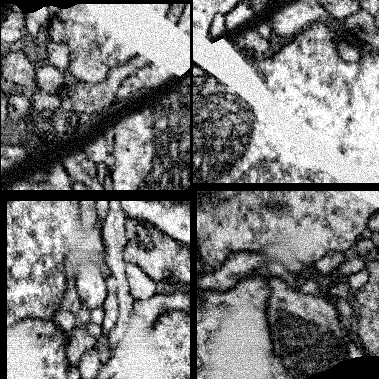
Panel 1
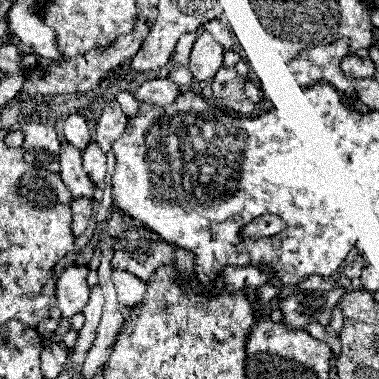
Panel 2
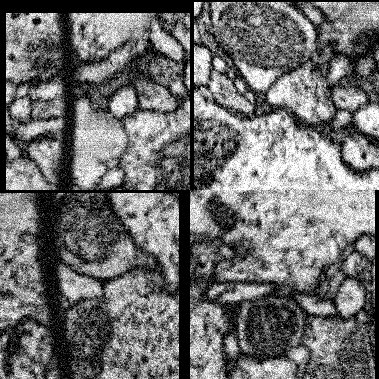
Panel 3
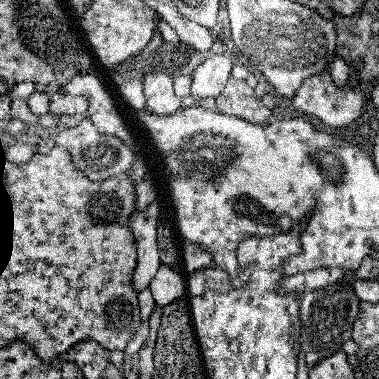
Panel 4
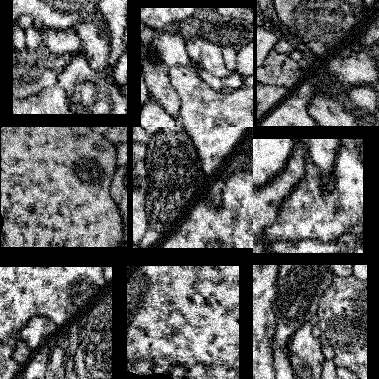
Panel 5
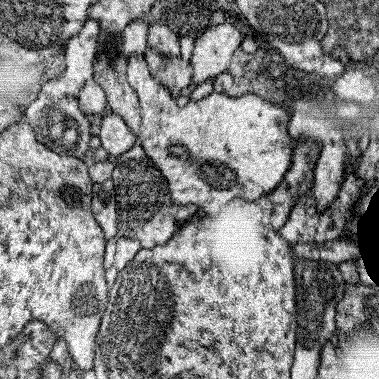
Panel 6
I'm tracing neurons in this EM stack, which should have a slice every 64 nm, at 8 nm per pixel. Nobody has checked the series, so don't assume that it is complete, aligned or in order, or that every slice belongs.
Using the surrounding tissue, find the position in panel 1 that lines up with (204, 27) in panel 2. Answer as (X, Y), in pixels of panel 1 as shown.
(238, 1)

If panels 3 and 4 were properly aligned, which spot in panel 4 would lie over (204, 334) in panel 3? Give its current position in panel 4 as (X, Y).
(269, 333)

